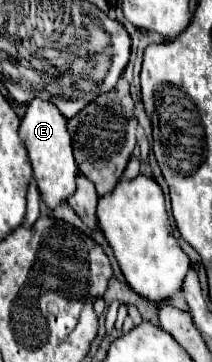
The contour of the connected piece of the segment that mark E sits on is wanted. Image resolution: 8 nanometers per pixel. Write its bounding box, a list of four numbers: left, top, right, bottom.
[19,99,77,209]

